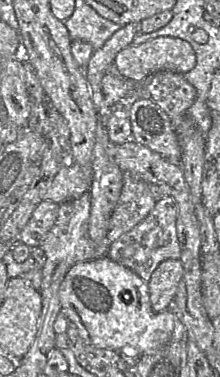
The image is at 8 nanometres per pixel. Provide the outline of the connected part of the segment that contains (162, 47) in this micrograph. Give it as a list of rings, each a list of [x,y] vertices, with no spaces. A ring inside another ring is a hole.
[[[161,36],[137,46],[127,46],[116,55],[106,73],[140,83],[150,74],[160,70],[184,74],[194,68],[195,64],[196,54],[190,42],[171,36]]]

